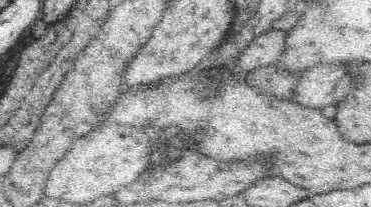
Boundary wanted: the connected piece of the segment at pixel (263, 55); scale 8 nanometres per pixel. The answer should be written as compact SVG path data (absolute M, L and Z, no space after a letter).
M272 29L253 37L237 60L238 68L251 73L255 69L275 65L285 53L287 34L287 31Z

